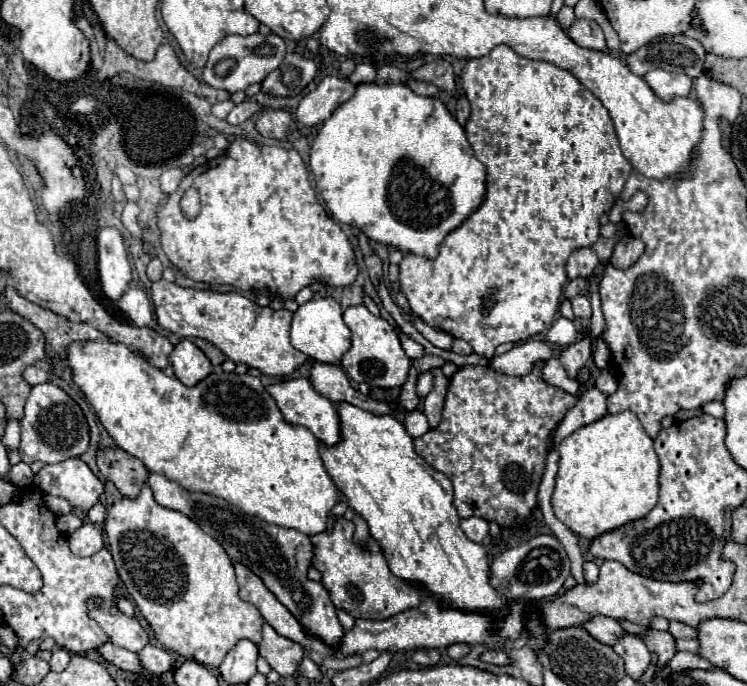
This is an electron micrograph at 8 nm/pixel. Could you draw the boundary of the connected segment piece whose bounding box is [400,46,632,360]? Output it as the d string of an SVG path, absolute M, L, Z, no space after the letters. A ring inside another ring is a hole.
M496 46L490 54L486 54L482 58L468 60L468 64L462 70L460 84L464 88L464 94L468 94L468 100L472 106L472 114L468 118L468 132L466 132L468 142L470 142L476 158L486 166L486 172L488 172L486 198L484 198L482 206L466 218L466 222L462 226L458 226L456 230L452 230L444 238L444 244L440 246L440 254L434 260L420 258L414 254L404 256L404 260L400 262L400 288L402 288L402 294L408 298L408 304L414 310L414 314L418 314L426 324L430 324L432 328L446 330L454 338L466 340L478 356L492 360L494 352L500 344L528 340L552 326L554 316L560 306L562 286L566 282L566 260L574 250L578 250L582 246L592 246L598 240L598 236L600 236L600 222L598 220L604 212L608 212L612 208L614 200L620 196L624 182L628 180L628 176L632 172L632 164L624 158L624 154L620 150L608 110L586 86L582 86L582 84L578 86L578 80L568 70L562 70L562 68L548 64L548 62L536 62L536 60L522 58L516 52L512 52L508 46Z

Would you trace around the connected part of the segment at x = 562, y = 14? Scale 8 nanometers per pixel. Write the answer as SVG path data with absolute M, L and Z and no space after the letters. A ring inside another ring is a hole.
M564 6L564 8L558 12L558 22L560 22L560 26L562 26L564 30L566 30L570 24L573 24L576 19L574 9L570 8L570 6Z

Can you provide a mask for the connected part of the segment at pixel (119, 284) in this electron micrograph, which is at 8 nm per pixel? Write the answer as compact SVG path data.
M104 226L98 232L98 272L102 290L110 300L118 300L132 278L124 238L116 228Z

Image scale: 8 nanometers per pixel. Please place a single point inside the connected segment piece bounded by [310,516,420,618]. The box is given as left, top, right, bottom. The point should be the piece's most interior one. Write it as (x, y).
(358, 578)

